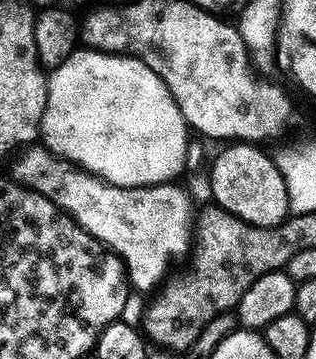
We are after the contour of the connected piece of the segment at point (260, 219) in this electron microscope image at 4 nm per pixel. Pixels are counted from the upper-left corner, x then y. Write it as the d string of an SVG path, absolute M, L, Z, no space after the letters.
M235 141L227 150L222 150L214 158L214 163L210 166L210 190L214 193L213 201L222 210L227 210L232 216L236 216L240 220L244 220L249 226L278 226L281 222L286 221L288 215L291 213L290 201L288 200L288 188L284 184L284 176L280 169L279 163L277 161L273 162L268 155L265 154L263 147L258 144L251 144L248 142Z

